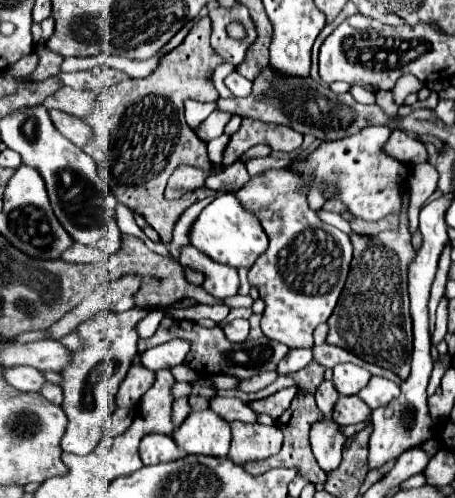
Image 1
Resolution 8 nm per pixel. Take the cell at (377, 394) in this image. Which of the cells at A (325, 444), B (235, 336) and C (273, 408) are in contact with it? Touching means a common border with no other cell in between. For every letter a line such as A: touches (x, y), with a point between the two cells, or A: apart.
A: apart
B: apart
C: apart

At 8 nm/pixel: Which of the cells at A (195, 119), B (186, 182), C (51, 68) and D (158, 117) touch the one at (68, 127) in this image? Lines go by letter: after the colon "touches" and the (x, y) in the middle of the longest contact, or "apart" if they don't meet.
A: apart
B: apart
C: apart
D: touches (90, 130)

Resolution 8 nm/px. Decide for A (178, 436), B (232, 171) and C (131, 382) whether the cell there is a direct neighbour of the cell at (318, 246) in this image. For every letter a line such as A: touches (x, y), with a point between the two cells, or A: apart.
A: apart
B: touches (241, 186)
C: apart

